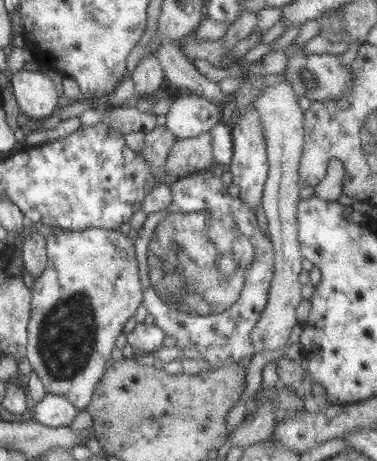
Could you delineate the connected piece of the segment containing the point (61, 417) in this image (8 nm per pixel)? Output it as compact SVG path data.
M48 392L32 409L30 418L37 423L58 428L70 426L79 410L60 393Z

